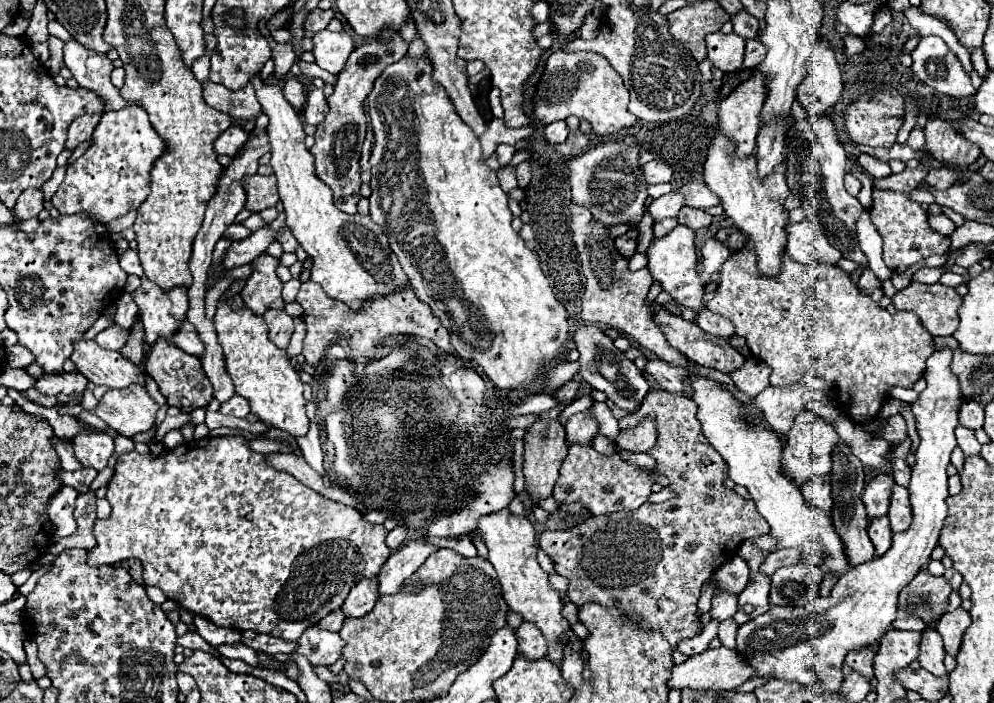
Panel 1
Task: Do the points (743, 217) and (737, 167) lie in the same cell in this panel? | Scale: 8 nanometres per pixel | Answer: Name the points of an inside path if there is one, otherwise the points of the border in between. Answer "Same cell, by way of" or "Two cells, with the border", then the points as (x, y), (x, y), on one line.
Same cell, by way of (742, 192)

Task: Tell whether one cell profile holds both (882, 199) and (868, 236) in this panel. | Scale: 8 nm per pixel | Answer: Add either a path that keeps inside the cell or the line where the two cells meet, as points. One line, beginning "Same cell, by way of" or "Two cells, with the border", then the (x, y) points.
Two cells, with the border (869, 211), (873, 226), (875, 226), (877, 232), (879, 232), (882, 238), (883, 260), (885, 261), (885, 264), (894, 273)

